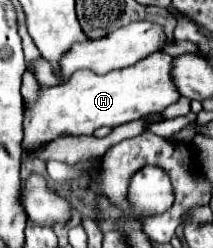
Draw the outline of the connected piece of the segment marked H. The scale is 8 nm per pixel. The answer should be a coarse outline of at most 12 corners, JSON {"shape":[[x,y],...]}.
{"shape":[[170,54],[76,70],[26,104],[24,150],[162,112]]}

